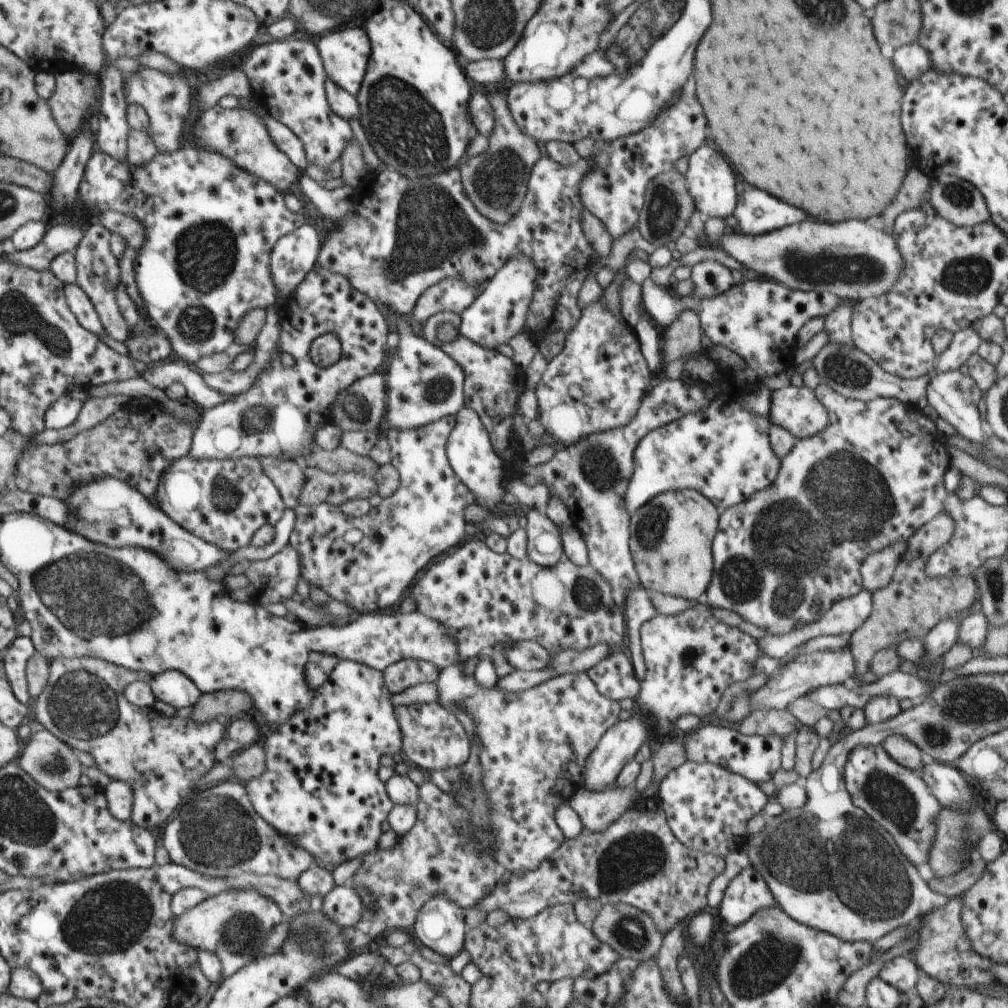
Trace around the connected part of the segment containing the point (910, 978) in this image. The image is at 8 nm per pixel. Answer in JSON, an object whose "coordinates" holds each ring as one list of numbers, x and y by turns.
{"coordinates":[[902,955,885,962,878,977,906,994,907,990,917,985,921,971,910,955]]}

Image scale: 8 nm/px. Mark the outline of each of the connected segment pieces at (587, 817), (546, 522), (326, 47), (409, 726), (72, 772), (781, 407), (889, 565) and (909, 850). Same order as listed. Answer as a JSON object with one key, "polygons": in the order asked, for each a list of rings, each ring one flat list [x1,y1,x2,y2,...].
{"polygons":[[[634,785,626,788,615,786,601,793,580,788,569,798,568,804,576,811,586,828,601,833,608,830,641,797]],[[538,509,527,514,527,556,536,564,554,566,565,554,558,526]],[[362,26,342,27,320,37,317,47,323,60,327,78,356,97,365,77,371,53,371,42,366,31]],[[438,701,417,705,400,705,394,709,394,716,401,732,402,750,426,774,444,769,462,767,469,759,471,742,464,727,450,707]],[[35,726,26,750,17,762,33,780,51,791,60,792,78,786,78,778,83,775,80,762,78,762,76,754,72,752,72,747,68,748,68,744,59,739,57,735,38,726]],[[789,385,771,391,768,420,790,431,798,440,814,436,829,424,829,411,806,386]],[[907,542,893,543,877,553,869,554,861,564,864,590,872,593,890,584,896,567,906,552]],[[868,744,850,752,844,774,852,802,892,833,915,867,928,863,942,806,920,773,898,764,880,744]]]}

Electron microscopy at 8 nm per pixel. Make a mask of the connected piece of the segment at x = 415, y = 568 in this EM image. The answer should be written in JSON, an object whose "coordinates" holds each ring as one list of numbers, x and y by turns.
{"coordinates":[[438,421,428,423,427,425,413,428,413,429,390,429,387,433,389,438,389,445,391,448,391,462,398,470,399,475,401,476,400,486,397,488,397,491,392,494,392,496,386,497,380,505,377,507,372,507,369,510,368,514,365,514,361,517,353,517,347,515,340,507,336,505,331,505,328,503,322,503,314,506,304,506,298,505,295,509,295,525,292,531,292,534,289,536,289,545,297,550,301,556,301,576,310,585,321,588,329,594,332,599,337,600,341,603,346,603,349,605,354,612,358,613,378,613,378,610,386,610,386,608,392,608,394,604,400,602,400,598,406,594,406,590,410,588,410,584,414,582,416,574,420,570,424,570,432,558,452,550,454,546,462,544,466,538,466,533,469,532,469,526,465,519,464,509,469,504,476,504,475,498,472,496,468,487,457,477,457,474,454,472,454,469,450,466,448,457,447,457,447,440,451,430,450,424,440,424]]}

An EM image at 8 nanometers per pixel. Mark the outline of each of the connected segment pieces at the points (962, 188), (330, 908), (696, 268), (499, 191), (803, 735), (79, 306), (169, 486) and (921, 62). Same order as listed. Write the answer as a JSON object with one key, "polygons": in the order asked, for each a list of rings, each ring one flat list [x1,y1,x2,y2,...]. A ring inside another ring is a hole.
{"polygons":[[[956,175,932,178,930,204,934,212,956,226,971,227,990,222,983,194,970,181]],[[349,884,335,886,324,898,321,911,340,928,354,926,362,916,362,901]],[[714,259,695,264,692,267,691,279,696,284,696,290,690,297,699,299,719,295,735,284,731,270]],[[495,88,488,98,495,120,488,148,482,154,466,158,459,169,466,194,474,203,475,209,495,223,506,224,518,212,527,193,532,167,544,156,545,151,533,138,520,130,508,108,507,98,495,91]],[[803,725,794,733,796,750,794,770,801,782,814,770,813,756,819,747,820,736,814,727]],[[77,282,74,284,68,283,65,285,64,290,68,301,67,305,78,319,78,322,96,336,108,336,86,291,82,290,82,287]],[[180,457,164,470,154,496,156,505,162,506,174,522,228,554,251,544,262,526,274,526,287,509,278,487,264,474,256,457,234,460]],[[918,42,897,48,892,60,894,60,894,68,906,82,919,79,930,70,929,52,926,52]]]}

